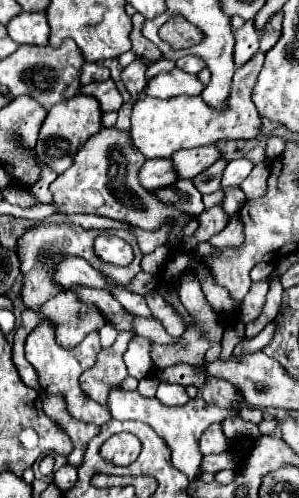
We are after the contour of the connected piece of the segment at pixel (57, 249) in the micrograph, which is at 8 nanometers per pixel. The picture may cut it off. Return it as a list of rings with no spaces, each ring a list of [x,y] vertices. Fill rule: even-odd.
[[[40,224],[40,226],[34,226],[30,228],[22,238],[20,238],[20,248],[18,248],[18,258],[20,258],[20,270],[24,274],[24,288],[22,288],[22,298],[24,298],[24,304],[28,308],[32,308],[34,312],[40,312],[40,306],[50,300],[54,294],[56,294],[56,288],[54,288],[54,280],[50,278],[48,270],[54,266],[54,262],[58,260],[58,254],[74,254],[74,256],[82,256],[86,258],[94,268],[98,270],[104,270],[108,276],[112,276],[116,282],[120,282],[122,285],[128,284],[132,278],[132,273],[140,272],[140,258],[142,258],[142,252],[136,244],[136,238],[134,234],[130,234],[128,230],[86,230],[82,226],[72,226],[72,224]],[[102,234],[114,234],[114,236],[120,236],[122,240],[126,240],[132,250],[134,250],[134,262],[128,266],[128,268],[120,268],[120,266],[112,266],[112,264],[104,264],[104,260],[100,260],[92,248],[96,236],[102,236]]]

